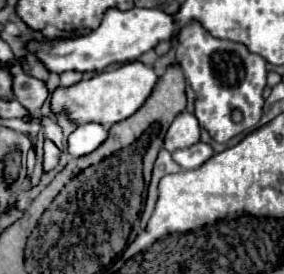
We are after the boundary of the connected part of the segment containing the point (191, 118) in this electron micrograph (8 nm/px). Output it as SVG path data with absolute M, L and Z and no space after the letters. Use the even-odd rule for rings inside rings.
M181 112L173 124L167 130L165 136L165 148L169 152L181 150L181 148L189 148L193 144L197 144L201 140L201 126L199 120L195 118L195 114L189 112Z

